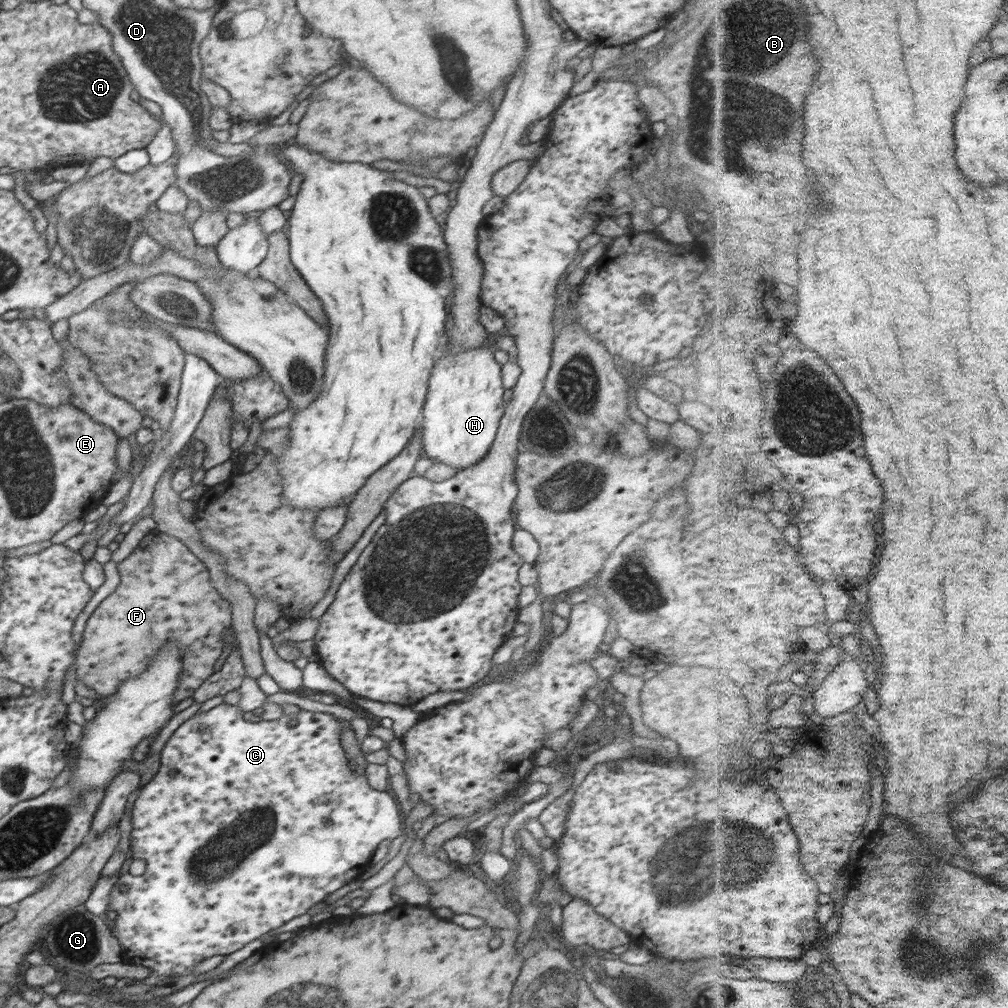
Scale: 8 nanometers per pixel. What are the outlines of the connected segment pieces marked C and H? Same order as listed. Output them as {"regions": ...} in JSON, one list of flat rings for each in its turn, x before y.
{"regions":[[[223,702,223,703,221,703,221,704,219,704,219,705,217,705,217,706,215,706,215,707,213,707,213,708,212,708,212,709,210,709,210,710,208,710,208,711,206,711,206,712,200,712,200,713,196,713,196,714,195,714,195,715,193,715,193,716,191,716,191,717,190,717,190,718,189,718,189,719,188,719,188,720,186,720,186,721,185,721,185,722,184,722,184,723,182,723,182,724,181,724,181,725,180,725,180,726,179,726,179,727,178,727,178,729,177,729,177,730,176,730,176,731,175,731,175,732,174,732,174,733,173,733,173,734,172,734,172,736,170,736,170,738,169,738,169,739,168,739,168,740,167,740,167,742,166,742,166,744,165,744,165,746,164,746,164,748,163,748,163,749,162,749,162,751,161,751,161,753,160,753,160,768,159,768,159,770,158,770,158,772,157,772,157,773,156,773,156,774,155,774,155,775,154,775,154,777,153,777,153,778,152,778,152,779,151,779,151,780,150,780,150,781,149,781,149,782,148,782,148,783,147,783,147,784,145,784,145,785,143,785,143,788,142,788,142,789,141,789,141,791,140,791,140,794,139,794,139,796,138,796,138,798,137,798,137,799,136,799,136,800,135,800,135,802,134,802,134,805,133,805,133,806,134,806,134,808,133,808,133,810,132,810,132,833,131,833,131,834,130,834,130,846,132,846,132,850,131,850,131,851,130,851,130,852,129,852,129,855,128,855,128,856,131,856,131,857,132,857,132,859,133,859,133,860,144,860,144,862,145,862,145,863,146,863,146,872,145,872,145,873,144,873,144,874,142,874,142,876,132,876,132,875,130,875,130,874,125,874,125,875,122,875,122,876,121,876,121,875,119,875,119,877,120,877,120,878,116,878,116,881,117,881,117,882,118,882,118,883,119,883,119,884,120,884,120,885,121,885,121,884,122,884,122,885,126,885,126,887,128,887,128,890,126,890,126,892,121,892,121,891,118,891,118,890,113,890,113,891,112,891,112,892,111,892,111,896,110,896,110,904,109,904,109,905,108,905,108,910,107,910,107,911,106,911,106,912,105,912,105,913,104,913,104,916,107,916,107,913,108,913,108,912,109,912,109,911,114,911,114,912,116,912,116,914,118,914,118,915,117,915,117,917,116,917,116,919,114,919,114,923,113,923,113,925,114,925,114,928,113,928,113,929,110,929,110,930,111,930,111,932,112,932,112,934,113,934,113,936,114,936,114,937,116,937,116,938,117,938,117,939,118,939,118,940,119,940,119,941,118,941,118,942,120,942,120,946,122,946,122,948,123,948,123,963,124,963,124,964,126,964,126,965,132,965,132,966,140,966,140,967,146,967,146,968,151,968,151,976,149,976,149,977,148,977,148,978,144,978,144,979,143,979,143,980,142,980,142,982,144,982,144,983,146,983,146,984,148,984,148,985,154,985,154,984,155,984,155,983,156,983,156,982,158,982,158,980,160,980,160,979,161,979,161,978,164,978,164,977,176,977,176,978,178,978,178,977,179,977,179,976,186,976,186,975,191,975,191,973,192,973,192,969,193,969,193,967,195,967,195,966,196,966,196,965,198,965,198,964,199,964,199,963,201,963,201,962,202,962,202,961,204,961,204,960,206,960,206,959,208,959,208,958,210,958,210,957,212,957,212,956,218,956,218,955,222,955,222,956,228,956,228,955,230,955,230,954,232,954,232,953,234,953,234,952,236,952,236,951,237,951,237,950,240,950,240,949,242,949,242,948,243,948,243,947,244,947,244,946,246,946,246,945,247,945,247,944,248,944,248,942,250,942,250,941,251,941,251,940,256,940,256,938,260,938,260,936,264,936,264,934,266,934,266,933,268,933,268,932,270,932,270,930,274,930,274,929,276,929,276,928,280,928,280,926,282,926,282,925,283,925,283,924,286,924,286,922,288,922,288,921,289,921,289,920,292,920,292,918,296,918,296,916,302,916,302,914,306,914,306,913,307,913,307,912,308,912,308,910,309,910,309,909,310,909,310,908,312,908,312,906,314,906,314,905,315,905,315,904,318,904,318,902,322,902,322,901,324,901,324,900,325,900,325,899,326,899,326,898,327,898,327,897,328,897,328,895,330,895,330,894,332,894,332,893,334,893,334,892,336,892,336,891,337,891,337,890,340,890,340,888,342,888,342,887,344,887,344,886,346,886,346,885,347,885,347,884,348,884,348,883,350,883,350,882,352,882,352,881,354,881,354,880,356,880,356,879,357,879,357,878,359,878,359,877,360,877,360,876,361,876,361,875,362,875,362,874,363,874,363,873,365,873,365,872,366,872,366,871,367,871,367,870,369,870,369,866,370,866,370,865,371,865,371,862,372,862,372,858,373,858,373,855,374,855,374,854,375,854,375,851,376,851,376,850,377,850,377,848,378,848,378,845,379,845,379,844,380,844,380,843,381,843,381,842,384,842,384,840,387,840,387,839,394,839,394,838,395,838,395,837,400,837,400,836,401,836,401,835,402,835,402,834,403,834,403,830,404,830,404,817,403,817,403,815,404,815,404,814,403,814,403,813,402,813,402,812,401,812,401,811,400,811,400,810,399,810,399,809,398,809,398,806,397,806,397,805,396,805,396,804,397,804,397,800,396,800,396,797,395,797,395,796,394,796,394,795,393,795,393,793,391,793,391,792,389,792,389,791,388,791,388,790,386,790,386,791,384,791,384,792,382,792,382,791,379,791,379,790,374,790,374,789,373,789,373,788,372,788,372,787,371,787,371,786,370,786,370,785,369,785,369,784,368,784,368,783,367,783,367,781,366,781,366,780,367,780,367,778,366,778,366,776,365,776,365,775,358,775,358,774,356,774,356,773,354,773,354,771,353,771,353,770,352,770,352,769,350,769,350,766,349,766,349,765,348,765,348,758,346,758,346,754,345,754,345,753,344,753,344,750,343,750,343,749,342,749,342,746,341,746,341,745,340,745,340,733,341,733,341,730,342,730,342,725,340,725,340,723,338,723,338,721,336,721,336,719,340,719,340,718,336,718,336,717,335,717,335,716,334,716,334,715,330,715,330,714,329,714,329,713,322,713,322,712,312,712,312,711,306,711,306,710,303,710,303,709,301,709,301,710,299,710,299,711,298,711,298,712,295,712,295,714,283,714,283,715,282,715,282,716,281,716,281,717,279,717,279,718,278,718,278,719,276,719,276,720,271,720,271,721,260,721,260,722,258,722,258,723,252,723,252,722,248,722,248,721,246,721,246,720,244,720,244,718,243,718,243,717,242,717,242,714,243,714,243,710,240,710,240,708,238,708,238,707,237,707,237,706,236,706,236,705,228,705,228,704,227,704,227,703,224,703,224,702]],[[452,345,437,353,430,374,427,399,423,406,422,432,423,455,435,462,450,465,454,469,468,469,483,460,494,442,501,418,505,412,502,368,494,357,496,347,482,345,476,349,456,349]]]}

